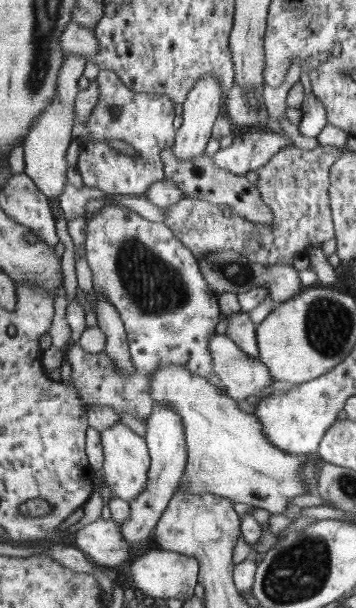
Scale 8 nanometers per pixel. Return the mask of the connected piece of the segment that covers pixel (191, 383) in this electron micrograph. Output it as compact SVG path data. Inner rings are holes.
M186 366L159 367L150 378L153 399L171 405L184 422L189 460L178 490L187 494L214 492L270 514L282 513L288 499L308 493L299 473L306 460L318 458L316 453L294 455L274 447L261 432L257 416L240 410L236 400L220 392L207 377L193 374Z

